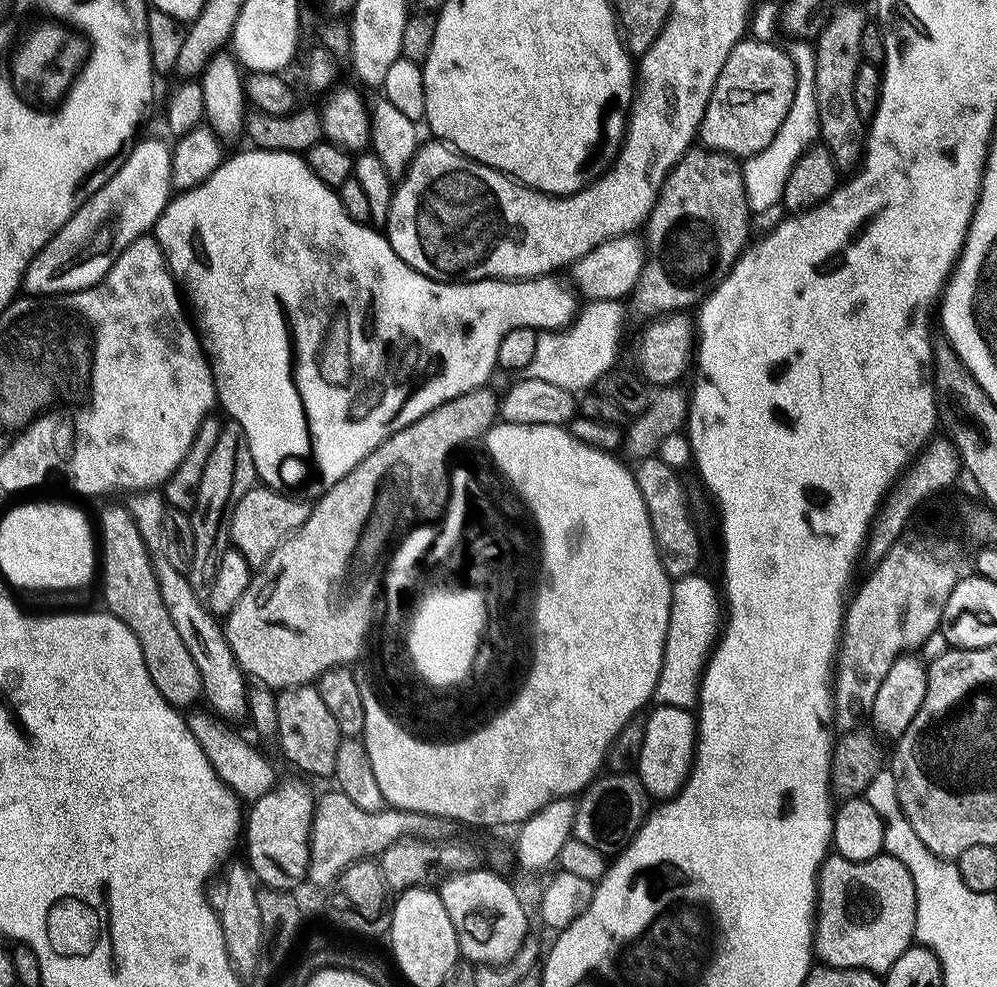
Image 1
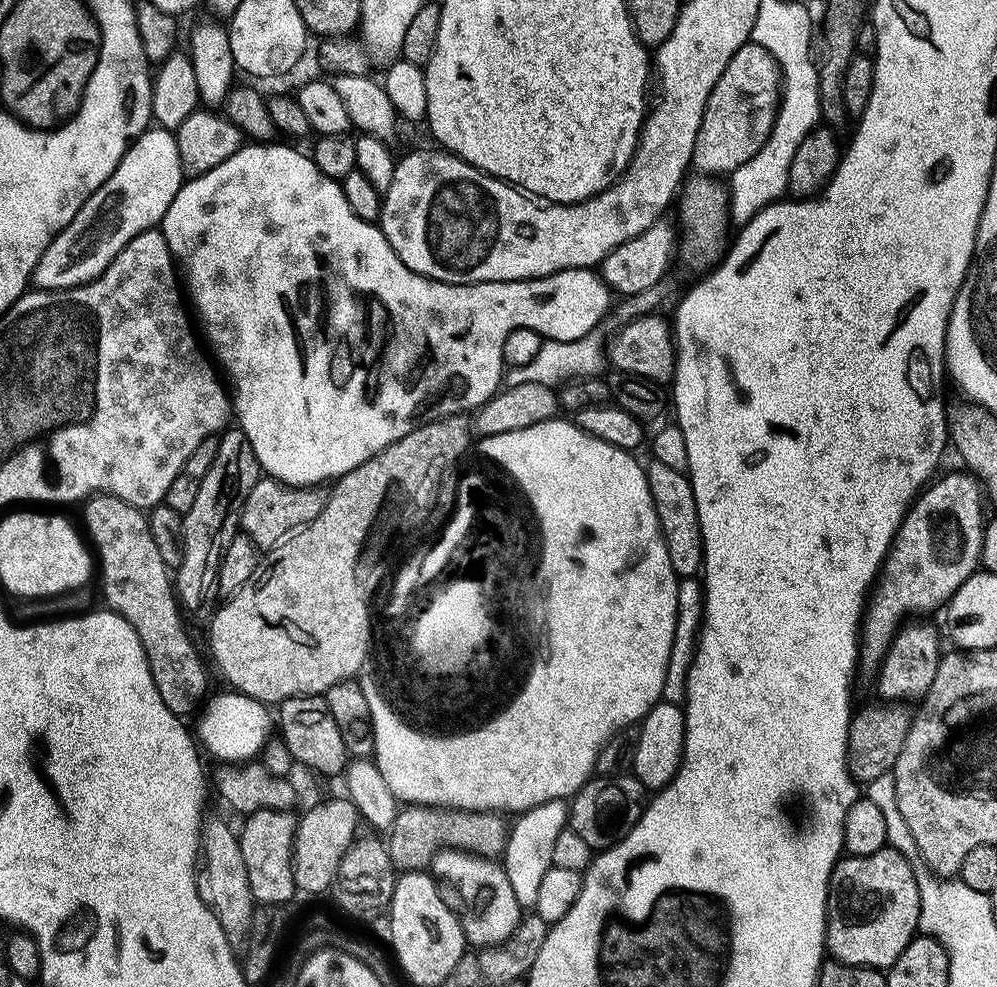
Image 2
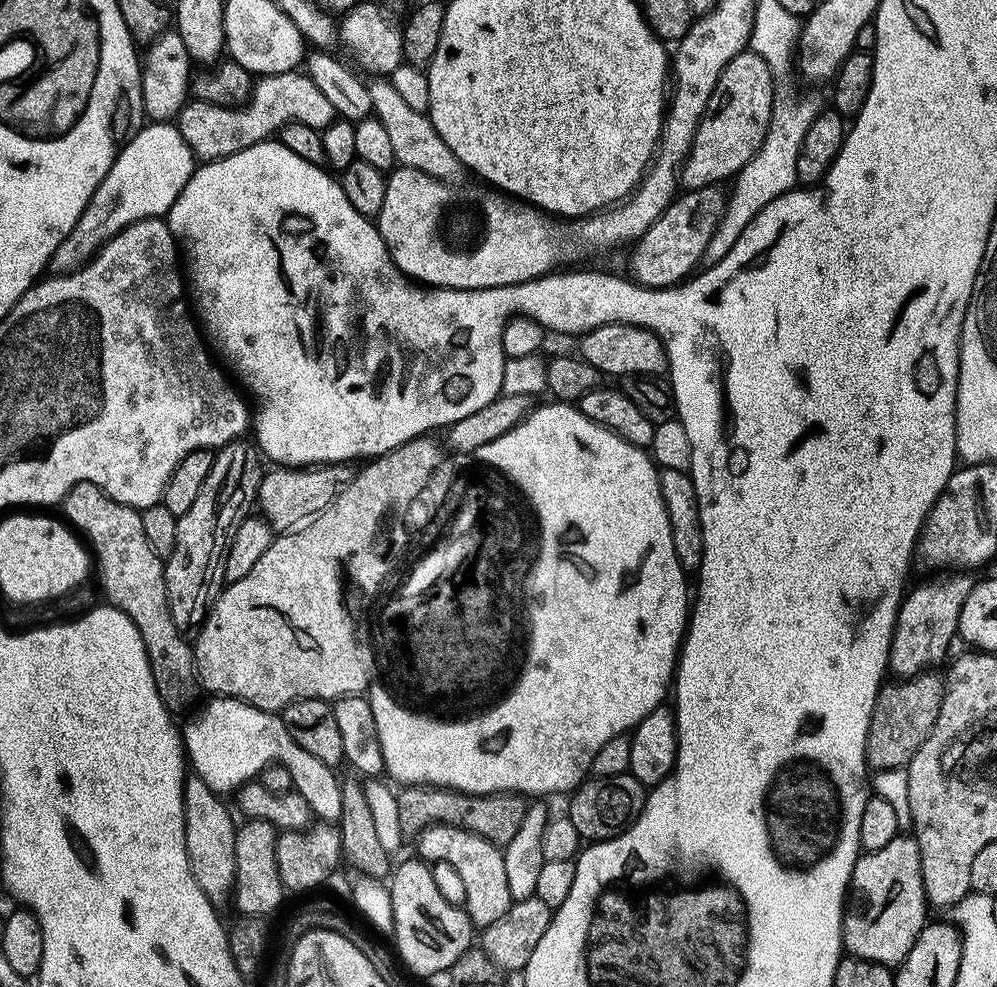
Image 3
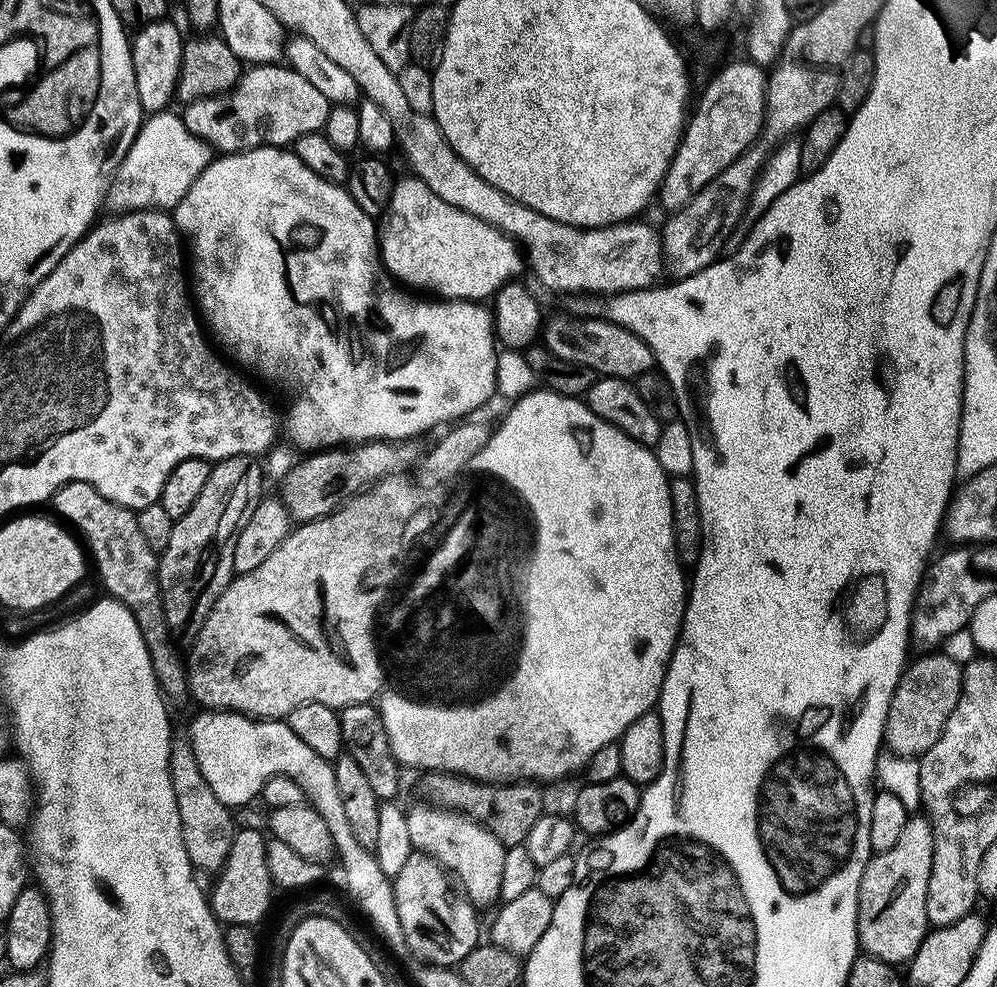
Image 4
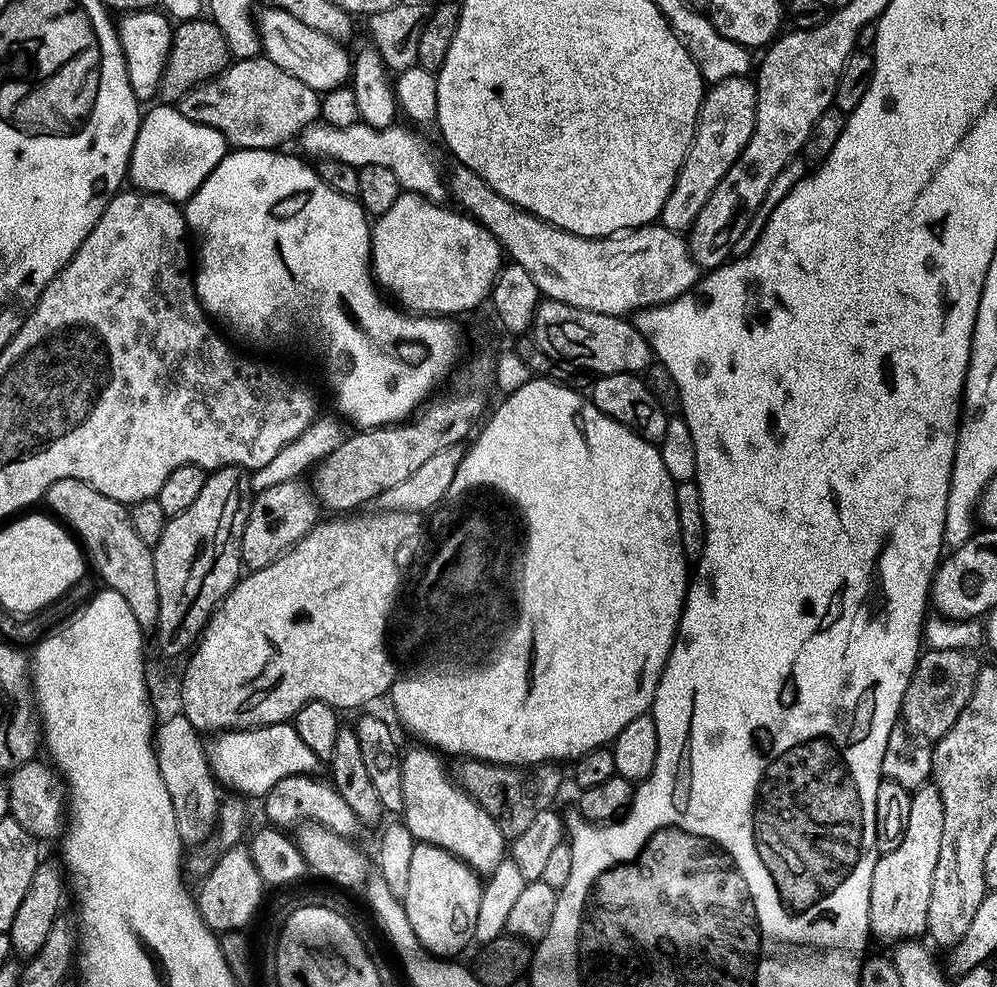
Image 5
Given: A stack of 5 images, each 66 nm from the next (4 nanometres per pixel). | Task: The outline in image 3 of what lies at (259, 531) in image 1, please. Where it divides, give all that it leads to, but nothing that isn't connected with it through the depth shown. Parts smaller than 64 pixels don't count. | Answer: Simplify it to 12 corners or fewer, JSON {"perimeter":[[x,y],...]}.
{"perimeter":[[348,462],[273,467],[260,479],[259,515],[293,531],[352,481]]}

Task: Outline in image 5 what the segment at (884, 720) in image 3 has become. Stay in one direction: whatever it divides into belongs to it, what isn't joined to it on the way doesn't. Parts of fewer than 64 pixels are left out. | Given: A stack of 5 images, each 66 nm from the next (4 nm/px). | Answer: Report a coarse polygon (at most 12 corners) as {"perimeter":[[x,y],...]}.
{"perimeter":[[971,651],[921,653],[900,703],[928,742],[965,709],[980,661]]}

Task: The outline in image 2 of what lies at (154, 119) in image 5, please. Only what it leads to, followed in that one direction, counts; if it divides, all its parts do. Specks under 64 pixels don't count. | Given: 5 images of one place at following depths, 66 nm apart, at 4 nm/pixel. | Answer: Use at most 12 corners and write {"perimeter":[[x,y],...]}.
{"perimeter":[[149,127],[46,246],[55,283],[88,284],[155,229],[186,173]]}

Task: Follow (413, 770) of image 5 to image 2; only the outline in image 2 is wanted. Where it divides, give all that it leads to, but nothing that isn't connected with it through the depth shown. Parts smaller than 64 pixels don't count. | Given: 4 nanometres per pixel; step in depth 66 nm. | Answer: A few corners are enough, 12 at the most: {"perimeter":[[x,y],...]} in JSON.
{"perimeter":[[441,848],[430,868],[456,887],[465,941],[505,944],[522,919],[503,863]]}

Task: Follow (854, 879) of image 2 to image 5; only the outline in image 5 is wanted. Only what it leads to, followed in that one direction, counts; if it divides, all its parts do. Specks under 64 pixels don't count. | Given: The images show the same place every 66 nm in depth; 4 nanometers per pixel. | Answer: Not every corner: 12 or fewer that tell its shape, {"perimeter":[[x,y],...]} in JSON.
{"perimeter":[[924,782],[906,834],[880,852],[868,931],[895,946],[928,931],[942,794]]}

